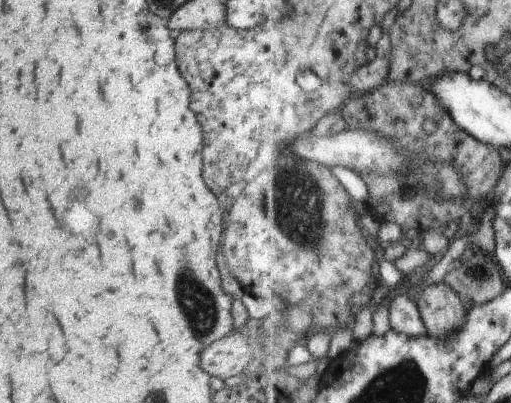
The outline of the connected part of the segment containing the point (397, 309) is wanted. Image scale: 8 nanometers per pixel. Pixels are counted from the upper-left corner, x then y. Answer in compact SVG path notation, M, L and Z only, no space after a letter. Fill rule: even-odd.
M399 293L390 305L392 329L407 335L421 337L428 332L420 305L409 295Z

